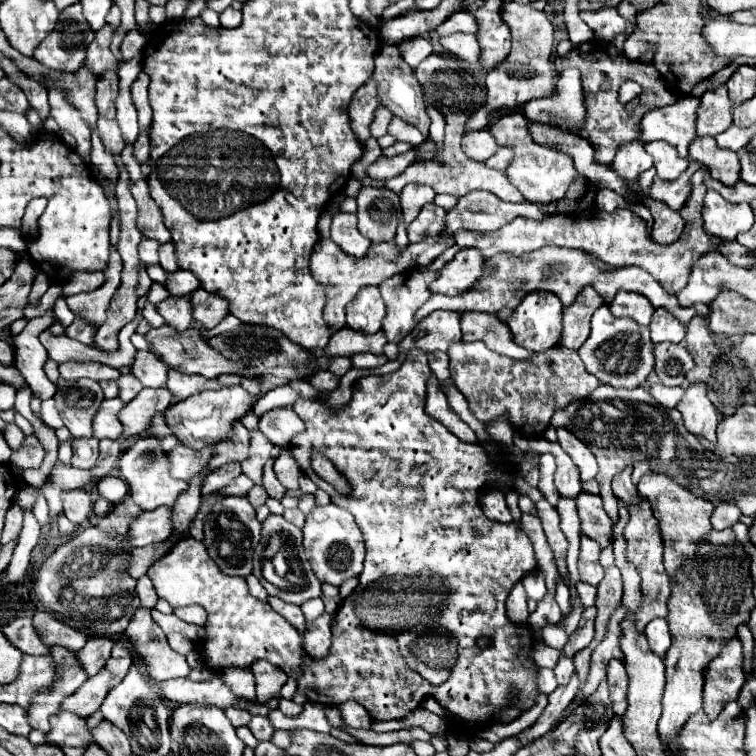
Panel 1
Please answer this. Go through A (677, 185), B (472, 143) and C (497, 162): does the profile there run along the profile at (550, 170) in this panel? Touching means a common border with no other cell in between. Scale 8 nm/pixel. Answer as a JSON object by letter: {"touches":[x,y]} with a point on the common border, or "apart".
{"A":"apart","B":{"touches":[493,136]},"C":{"touches":[513,154]}}

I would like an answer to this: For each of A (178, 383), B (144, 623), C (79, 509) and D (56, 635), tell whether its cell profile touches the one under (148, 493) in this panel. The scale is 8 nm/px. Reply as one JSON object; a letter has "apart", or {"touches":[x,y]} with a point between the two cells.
{"A":"apart","B":"apart","C":"apart","D":"apart"}

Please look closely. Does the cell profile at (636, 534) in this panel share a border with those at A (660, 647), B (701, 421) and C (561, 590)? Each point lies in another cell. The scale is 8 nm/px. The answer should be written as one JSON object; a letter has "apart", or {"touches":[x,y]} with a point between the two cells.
{"A":{"touches":[653,619]},"B":"apart","C":"apart"}

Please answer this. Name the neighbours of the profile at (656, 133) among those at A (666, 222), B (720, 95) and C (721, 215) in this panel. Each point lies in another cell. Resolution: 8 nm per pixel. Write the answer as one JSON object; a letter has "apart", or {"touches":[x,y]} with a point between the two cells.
{"A":"apart","B":{"touches":[697,117]},"C":"apart"}

